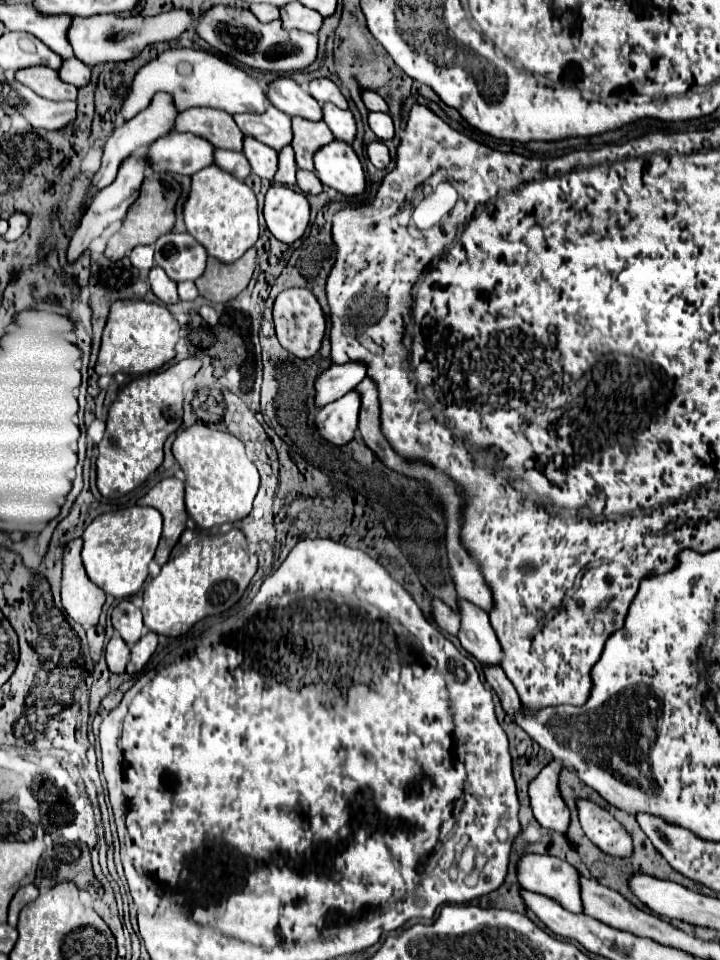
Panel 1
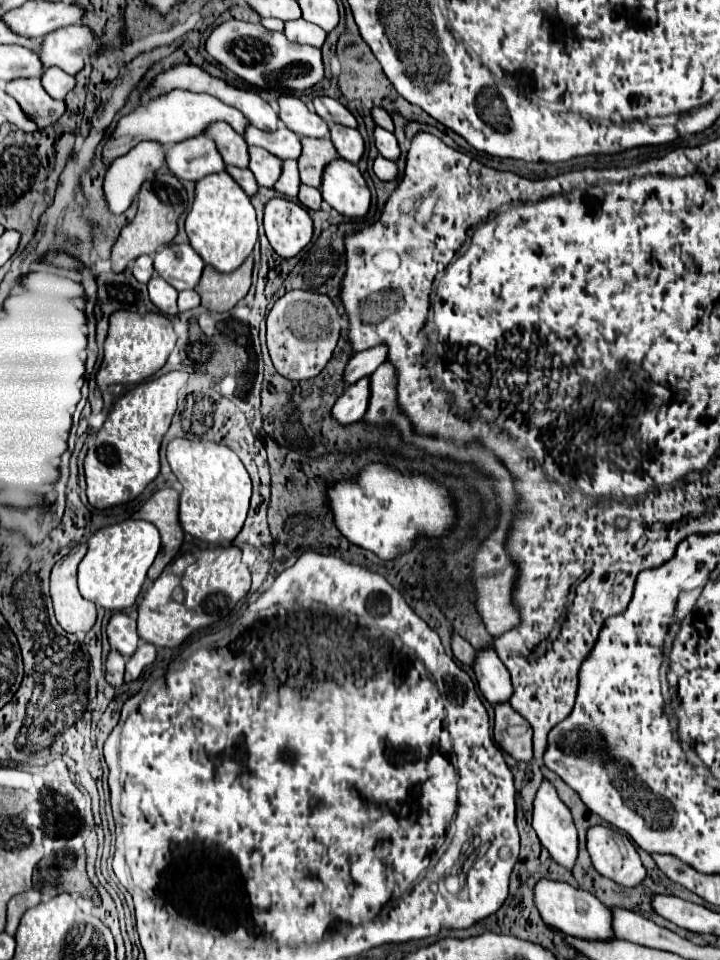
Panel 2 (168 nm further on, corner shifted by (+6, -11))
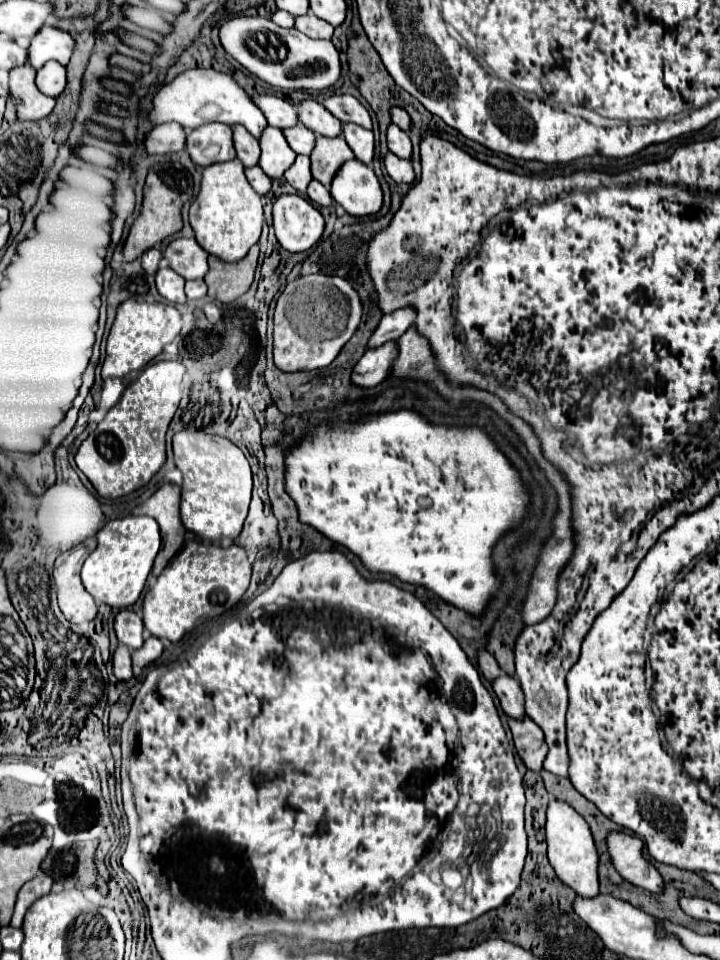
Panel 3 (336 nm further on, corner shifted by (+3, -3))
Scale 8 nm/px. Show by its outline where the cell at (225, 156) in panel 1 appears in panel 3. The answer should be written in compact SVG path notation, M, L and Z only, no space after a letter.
M258 165L256 167L248 167L246 169L246 177L248 177L250 185L254 187L254 191L258 195L266 195L270 191L270 187L272 187L272 179Z

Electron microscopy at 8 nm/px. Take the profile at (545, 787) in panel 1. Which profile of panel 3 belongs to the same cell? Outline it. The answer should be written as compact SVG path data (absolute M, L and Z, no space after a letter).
M552 799L548 805L548 821L546 821L546 843L548 843L548 859L554 867L558 879L572 887L580 897L596 897L598 889L598 851L594 847L594 839L590 827L584 819L564 801Z

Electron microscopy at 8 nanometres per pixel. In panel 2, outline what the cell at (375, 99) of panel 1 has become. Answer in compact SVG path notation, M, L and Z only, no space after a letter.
M373 107L371 117L373 117L375 125L379 125L379 127L383 127L383 129L387 129L387 131L393 131L393 121L391 121L391 117L389 117L389 113L387 113L385 109Z

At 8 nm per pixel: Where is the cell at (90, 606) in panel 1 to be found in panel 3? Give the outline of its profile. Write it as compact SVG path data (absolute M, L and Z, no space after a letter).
M90 537L84 543L76 545L72 551L62 553L54 563L58 605L66 615L66 619L74 625L92 621L96 617L96 603L80 581L80 569L90 551L94 549L96 549L96 537Z

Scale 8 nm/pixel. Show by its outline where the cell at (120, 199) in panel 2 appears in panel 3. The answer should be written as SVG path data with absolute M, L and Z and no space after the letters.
M162 123L156 125L146 137L148 153L176 153L186 149L186 131L178 123Z

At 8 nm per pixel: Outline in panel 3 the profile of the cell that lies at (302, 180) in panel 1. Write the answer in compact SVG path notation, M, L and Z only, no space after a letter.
M312 181L310 185L308 185L308 197L316 203L316 205L322 205L322 207L328 207L330 203L332 203L332 195L330 195L330 191L322 185L322 183L318 183L318 181Z

